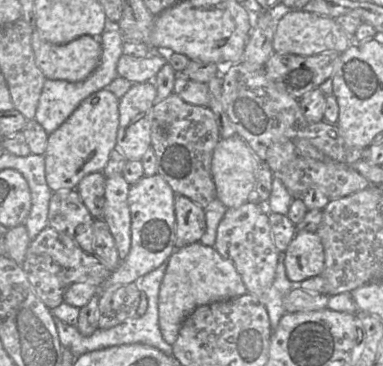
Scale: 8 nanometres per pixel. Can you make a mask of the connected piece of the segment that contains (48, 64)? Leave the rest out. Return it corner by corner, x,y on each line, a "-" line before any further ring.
35,29
32,33
32,48
36,64
46,79
80,82
85,80
98,66
101,55
101,44
90,35
82,35
64,45
54,45
40,36

